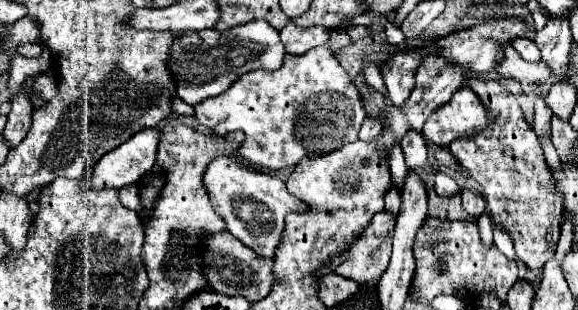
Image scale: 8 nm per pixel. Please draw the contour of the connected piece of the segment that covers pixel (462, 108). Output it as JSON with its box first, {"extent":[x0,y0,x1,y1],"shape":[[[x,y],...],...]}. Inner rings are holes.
{"extent":[424,87,494,147],"shape":[[[464,87],[454,93],[448,105],[442,105],[428,121],[424,123],[424,137],[430,143],[440,147],[448,147],[456,139],[472,137],[472,133],[480,133],[486,125],[492,125],[494,117],[490,117],[488,109],[482,105],[480,97],[470,87]]]}

